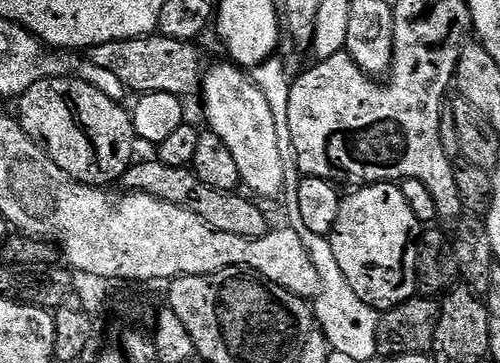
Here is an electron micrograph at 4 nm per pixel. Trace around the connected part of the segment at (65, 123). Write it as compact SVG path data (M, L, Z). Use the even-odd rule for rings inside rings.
M64 77L37 81L17 99L17 105L17 118L26 135L77 183L100 189L106 188L106 183L118 184L136 158L132 112L85 80Z

